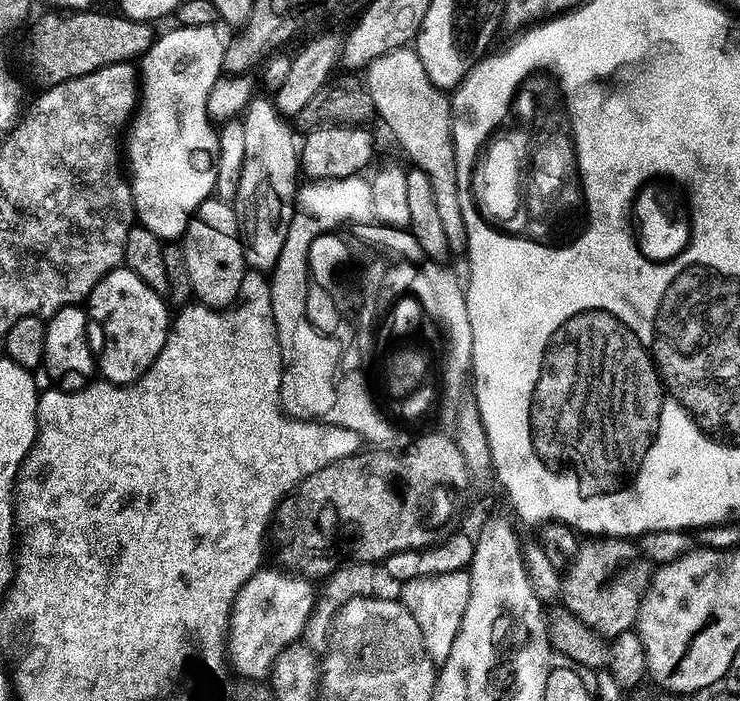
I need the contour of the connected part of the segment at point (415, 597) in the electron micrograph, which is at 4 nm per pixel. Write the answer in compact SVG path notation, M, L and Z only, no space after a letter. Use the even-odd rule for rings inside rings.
M465 570L445 576L428 576L424 580L410 580L403 585L403 588L403 603L410 609L412 617L422 630L422 638L426 642L430 658L436 665L443 666L450 658L450 650L454 650L454 642L458 642L458 630L462 630L462 622L466 618L466 606L470 606L471 571Z

